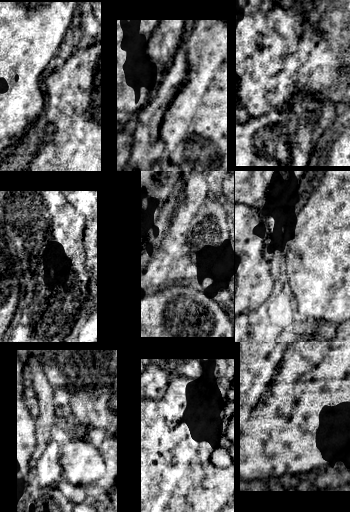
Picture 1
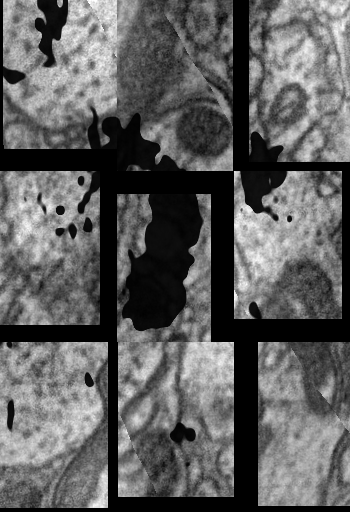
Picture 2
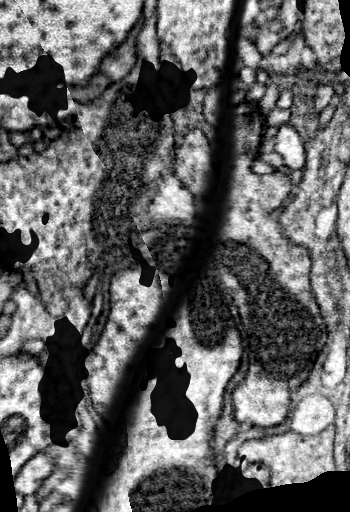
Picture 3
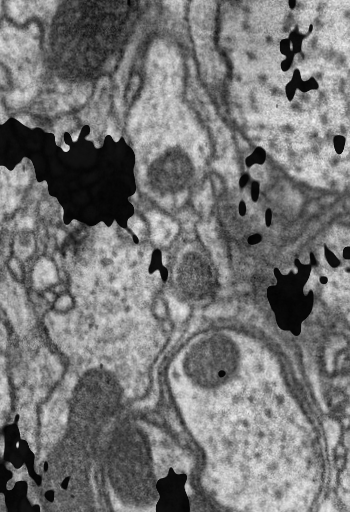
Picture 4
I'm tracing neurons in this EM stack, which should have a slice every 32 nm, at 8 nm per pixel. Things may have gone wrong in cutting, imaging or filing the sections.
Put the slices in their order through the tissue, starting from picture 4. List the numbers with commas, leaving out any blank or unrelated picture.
4, 1, 2, 3

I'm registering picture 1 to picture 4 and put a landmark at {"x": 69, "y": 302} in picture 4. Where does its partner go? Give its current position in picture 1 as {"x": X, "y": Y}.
{"x": 215, "y": 456}

